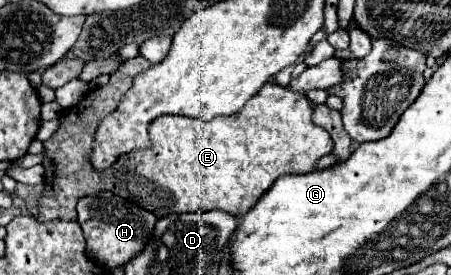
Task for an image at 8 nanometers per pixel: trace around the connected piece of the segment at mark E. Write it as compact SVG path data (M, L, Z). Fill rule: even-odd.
M141 55L127 59L111 73L107 85L91 89L67 115L63 113L61 127L45 141L45 193L39 199L41 221L75 219L77 199L97 191L113 191L153 211L157 217L211 209L245 215L281 175L309 173L315 169L319 157L333 151L329 133L311 121L313 103L309 103L305 93L271 81L235 115L221 115L207 123L181 115L161 115L153 119L149 123L149 149L125 153L109 169L95 171L91 165L91 143L97 125L117 109L119 101L133 85L133 79L147 67L151 67L151 63ZM147 181L155 183L159 191L145 191L151 189Z

